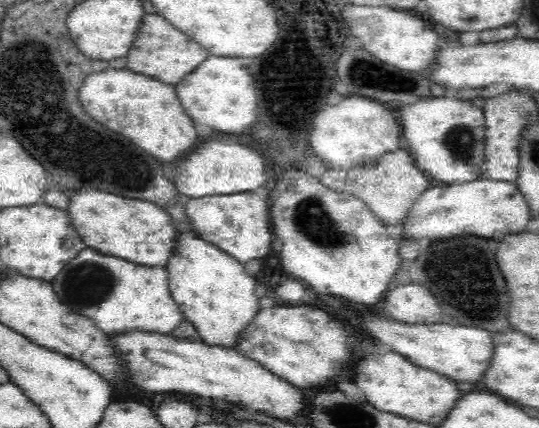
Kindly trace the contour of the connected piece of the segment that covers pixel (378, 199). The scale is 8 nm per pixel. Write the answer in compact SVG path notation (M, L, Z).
M402 146L382 155L372 165L374 165L374 169L370 169L370 167L350 168L345 178L346 192L356 197L362 197L374 215L381 219L385 226L397 227L399 222L406 217L406 213L410 211L410 206L414 205L418 195L427 188L427 180L414 165L411 155Z

